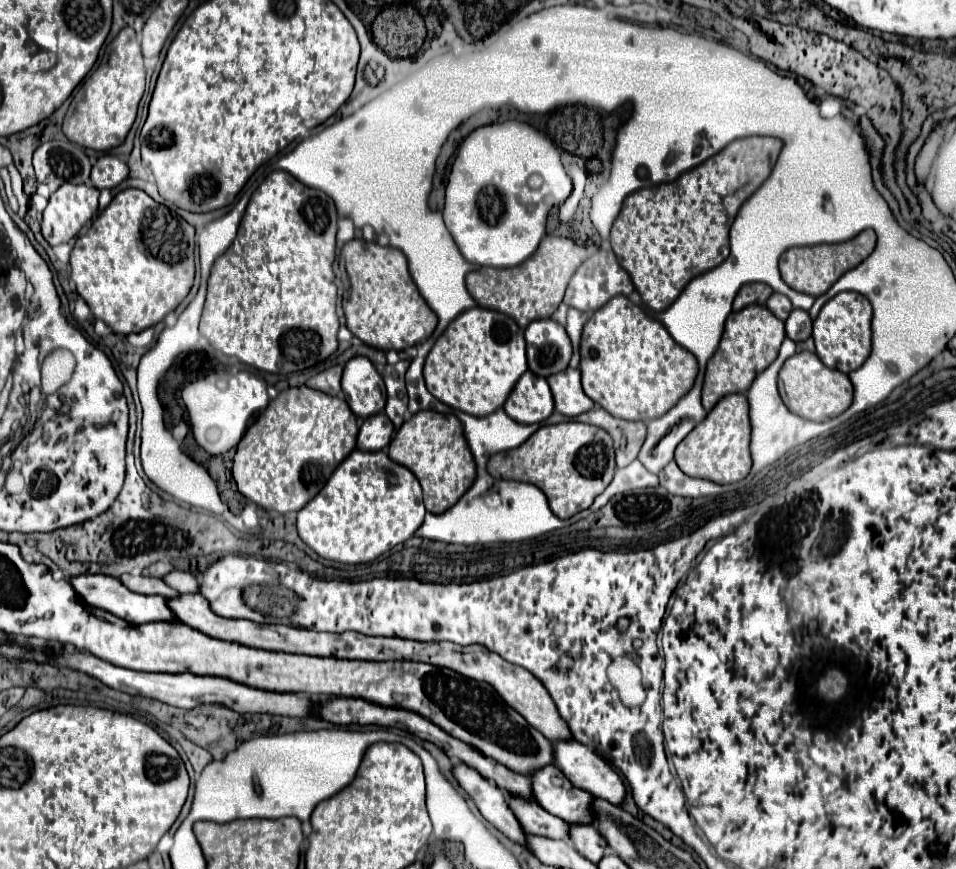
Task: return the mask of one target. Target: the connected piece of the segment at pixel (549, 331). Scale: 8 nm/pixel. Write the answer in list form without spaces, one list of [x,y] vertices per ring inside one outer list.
[[[552,318],[534,320],[526,330],[528,370],[538,376],[552,376],[568,368],[572,358],[572,342],[562,324]]]

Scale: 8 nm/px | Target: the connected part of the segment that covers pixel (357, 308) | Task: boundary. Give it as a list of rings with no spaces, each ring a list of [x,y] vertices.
[[[350,240],[344,244],[340,254],[340,264],[348,272],[350,278],[350,300],[344,302],[344,316],[348,330],[360,338],[364,344],[374,346],[378,350],[406,350],[410,346],[416,346],[418,342],[426,340],[434,328],[436,328],[436,314],[428,308],[424,298],[418,294],[416,284],[410,278],[406,256],[390,246],[378,246],[376,242],[362,242],[362,240]]]

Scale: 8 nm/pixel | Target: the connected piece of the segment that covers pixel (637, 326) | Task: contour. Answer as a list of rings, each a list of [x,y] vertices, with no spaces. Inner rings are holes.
[[[614,296],[606,306],[596,310],[592,318],[586,322],[580,344],[580,370],[582,370],[582,386],[584,392],[610,414],[626,420],[654,420],[660,418],[666,410],[670,410],[692,386],[698,374],[696,358],[674,342],[674,338],[666,332],[664,324],[646,316],[644,310],[632,304],[626,296]]]

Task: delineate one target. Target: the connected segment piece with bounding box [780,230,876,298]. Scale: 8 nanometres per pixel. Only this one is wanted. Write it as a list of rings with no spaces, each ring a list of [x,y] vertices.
[[[872,230],[860,232],[856,238],[840,244],[818,244],[818,246],[804,246],[804,248],[790,248],[780,256],[780,274],[782,280],[804,294],[810,294],[814,298],[822,296],[844,272],[858,266],[864,258],[870,256],[870,252],[876,246],[876,234]]]

